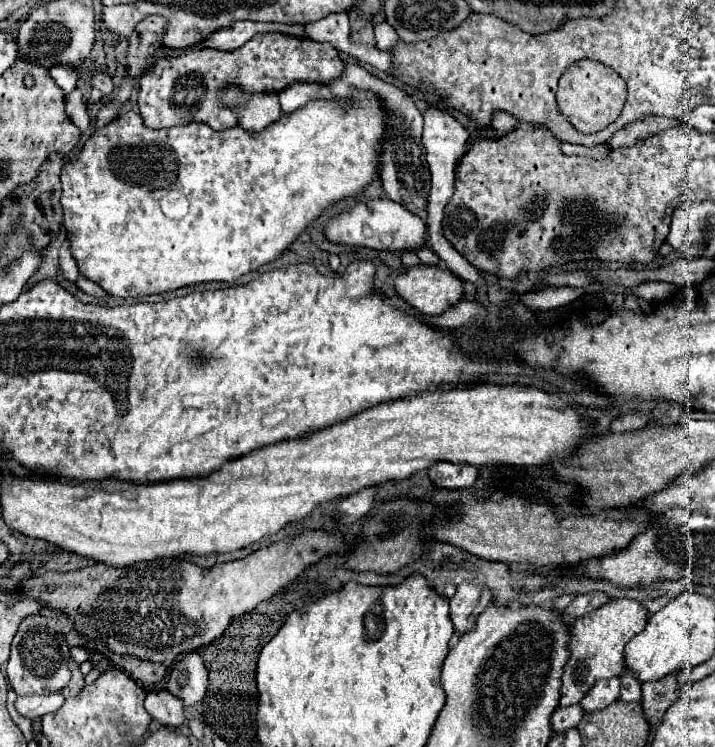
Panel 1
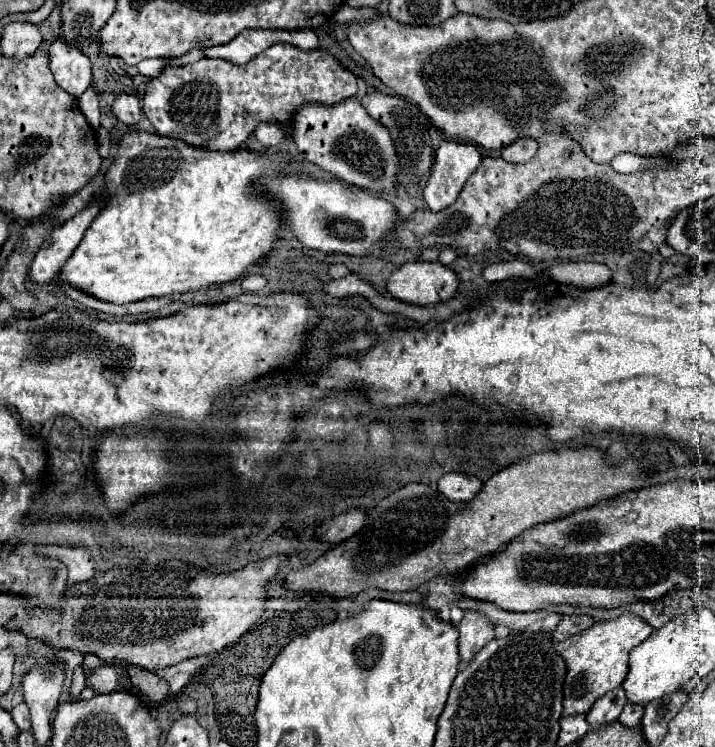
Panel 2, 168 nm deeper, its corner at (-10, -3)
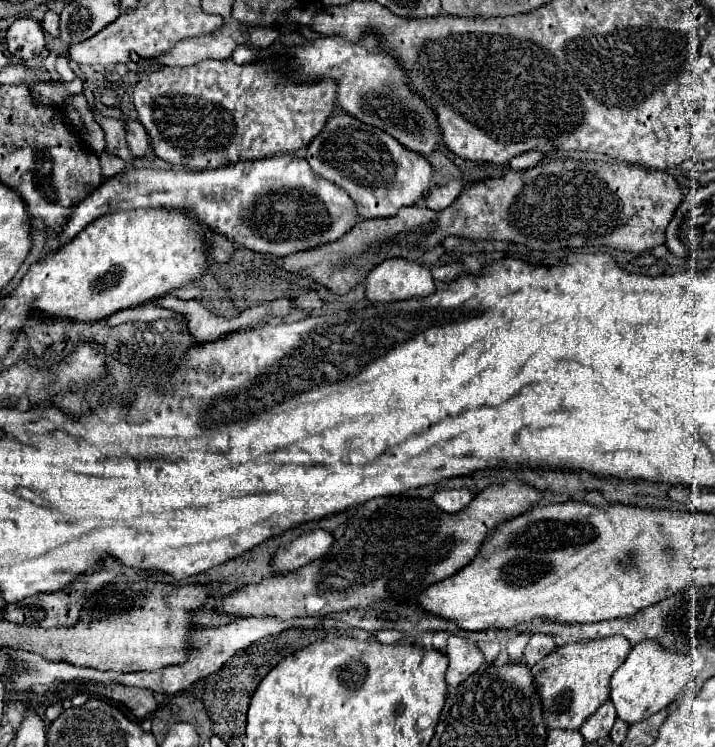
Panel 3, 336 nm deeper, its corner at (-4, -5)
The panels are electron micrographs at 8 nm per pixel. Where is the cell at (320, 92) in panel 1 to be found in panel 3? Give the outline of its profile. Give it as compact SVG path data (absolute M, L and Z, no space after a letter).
M346 113L332 115L324 129L308 143L306 161L310 167L344 189L356 203L358 217L394 217L398 209L416 205L432 187L432 165L420 153L400 145L394 137L356 121Z

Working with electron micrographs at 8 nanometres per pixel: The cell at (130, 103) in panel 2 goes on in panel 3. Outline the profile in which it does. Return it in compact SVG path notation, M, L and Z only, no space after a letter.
M130 121L126 125L126 139L128 139L130 151L134 157L144 157L150 151L150 141L148 141L146 129L140 123Z

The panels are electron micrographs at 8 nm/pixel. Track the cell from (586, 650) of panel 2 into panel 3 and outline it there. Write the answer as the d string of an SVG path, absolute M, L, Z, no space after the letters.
M622 635L570 643L554 649L540 663L532 667L534 685L542 697L542 719L548 729L578 731L582 723L610 697L610 677L626 661L630 643Z

